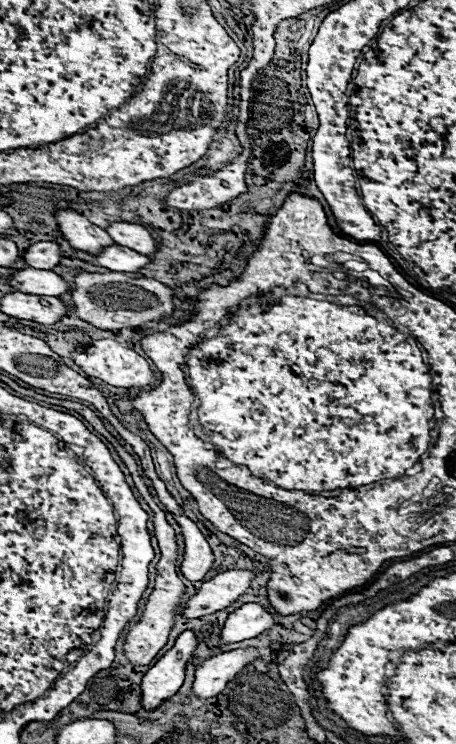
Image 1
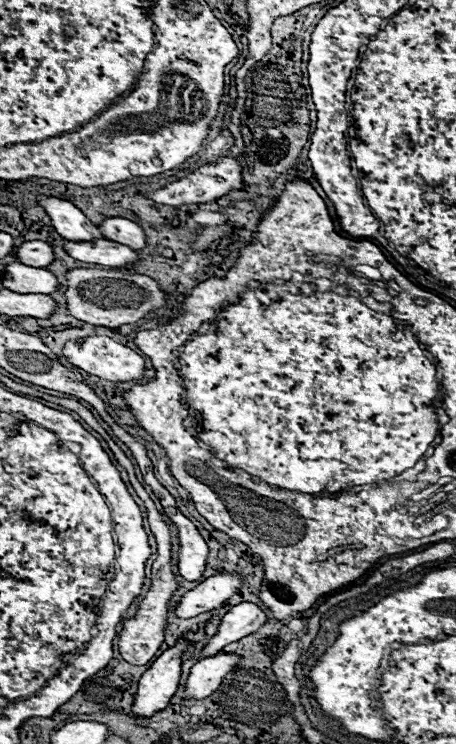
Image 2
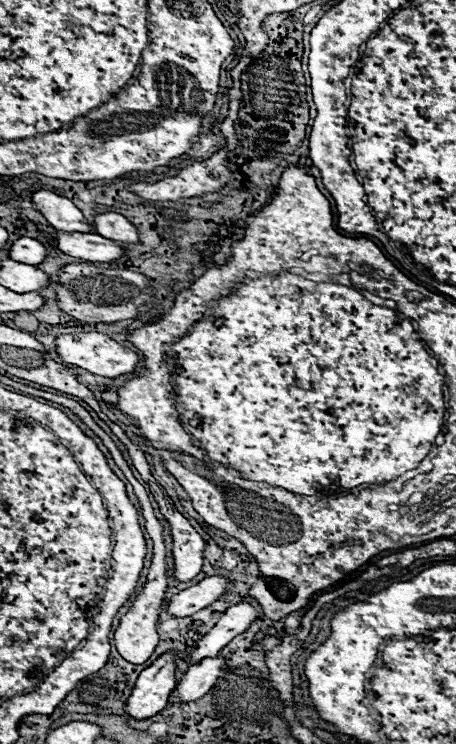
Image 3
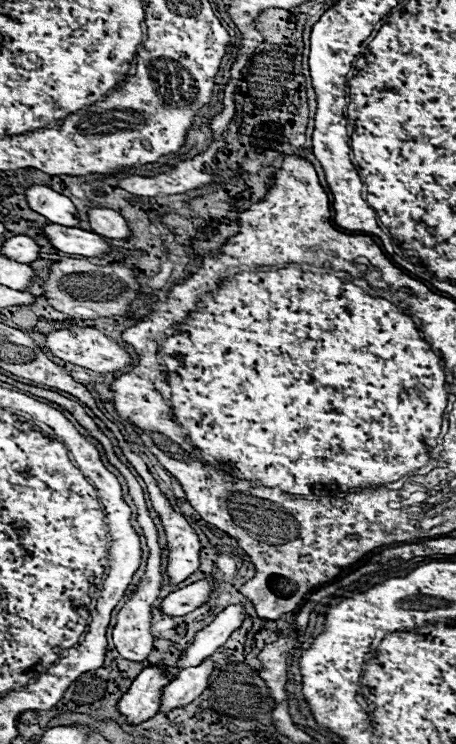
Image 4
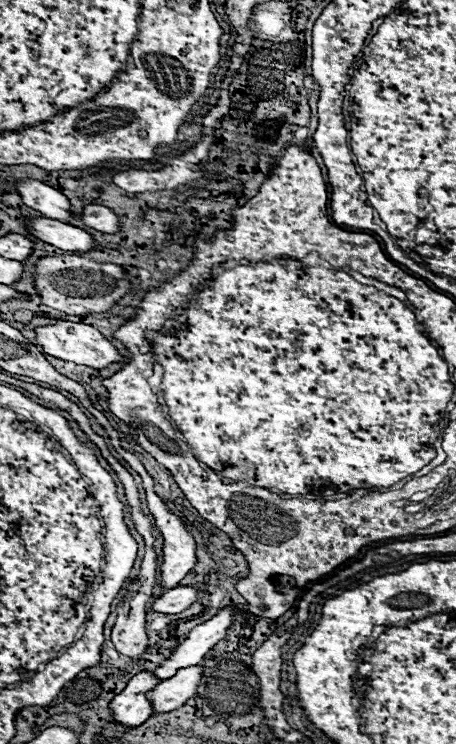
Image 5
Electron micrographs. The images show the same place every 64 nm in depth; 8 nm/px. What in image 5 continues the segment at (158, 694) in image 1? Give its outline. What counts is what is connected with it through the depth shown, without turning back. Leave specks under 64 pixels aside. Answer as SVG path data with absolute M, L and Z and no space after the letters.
M140 672L132 676L124 692L114 696L114 700L110 702L114 722L126 728L144 724L152 716L152 706L146 700L146 692L152 690L158 682L160 680L154 678L152 672Z

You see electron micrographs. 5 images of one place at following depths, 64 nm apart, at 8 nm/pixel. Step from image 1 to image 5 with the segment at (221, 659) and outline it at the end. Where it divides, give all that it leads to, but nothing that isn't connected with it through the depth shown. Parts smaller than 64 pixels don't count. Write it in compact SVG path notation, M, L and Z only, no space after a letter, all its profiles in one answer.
M190 666L190 668L180 668L172 678L166 678L164 682L156 684L156 688L152 688L146 694L154 708L154 714L164 714L184 706L186 700L196 694L200 678L202 678L202 668Z

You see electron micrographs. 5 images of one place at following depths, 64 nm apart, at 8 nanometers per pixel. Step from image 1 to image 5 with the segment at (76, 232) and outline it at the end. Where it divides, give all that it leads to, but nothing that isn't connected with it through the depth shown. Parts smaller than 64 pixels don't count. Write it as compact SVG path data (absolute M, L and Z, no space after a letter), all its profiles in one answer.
M18 180L16 190L18 190L22 202L26 206L42 212L42 216L62 220L62 222L66 222L70 218L68 198L60 190L48 186L40 180Z

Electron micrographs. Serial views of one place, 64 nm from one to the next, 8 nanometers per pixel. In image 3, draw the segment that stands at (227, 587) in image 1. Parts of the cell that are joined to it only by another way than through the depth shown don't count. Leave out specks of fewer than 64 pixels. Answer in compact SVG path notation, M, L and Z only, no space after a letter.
M210 576L200 580L198 584L174 594L168 602L168 614L176 618L186 618L196 614L198 610L210 606L214 600L218 600L226 592L226 578L222 576Z

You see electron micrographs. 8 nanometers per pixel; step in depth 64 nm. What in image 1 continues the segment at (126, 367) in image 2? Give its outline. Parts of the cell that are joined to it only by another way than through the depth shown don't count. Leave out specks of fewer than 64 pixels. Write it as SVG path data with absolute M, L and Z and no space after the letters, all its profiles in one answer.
M102 338L102 340L94 340L92 344L88 344L86 348L82 348L82 352L74 350L72 352L72 360L88 374L94 378L104 380L110 386L122 386L122 388L146 388L150 384L154 384L154 374L148 366L148 362L138 356L134 350L126 348L124 344L110 340L110 338Z

